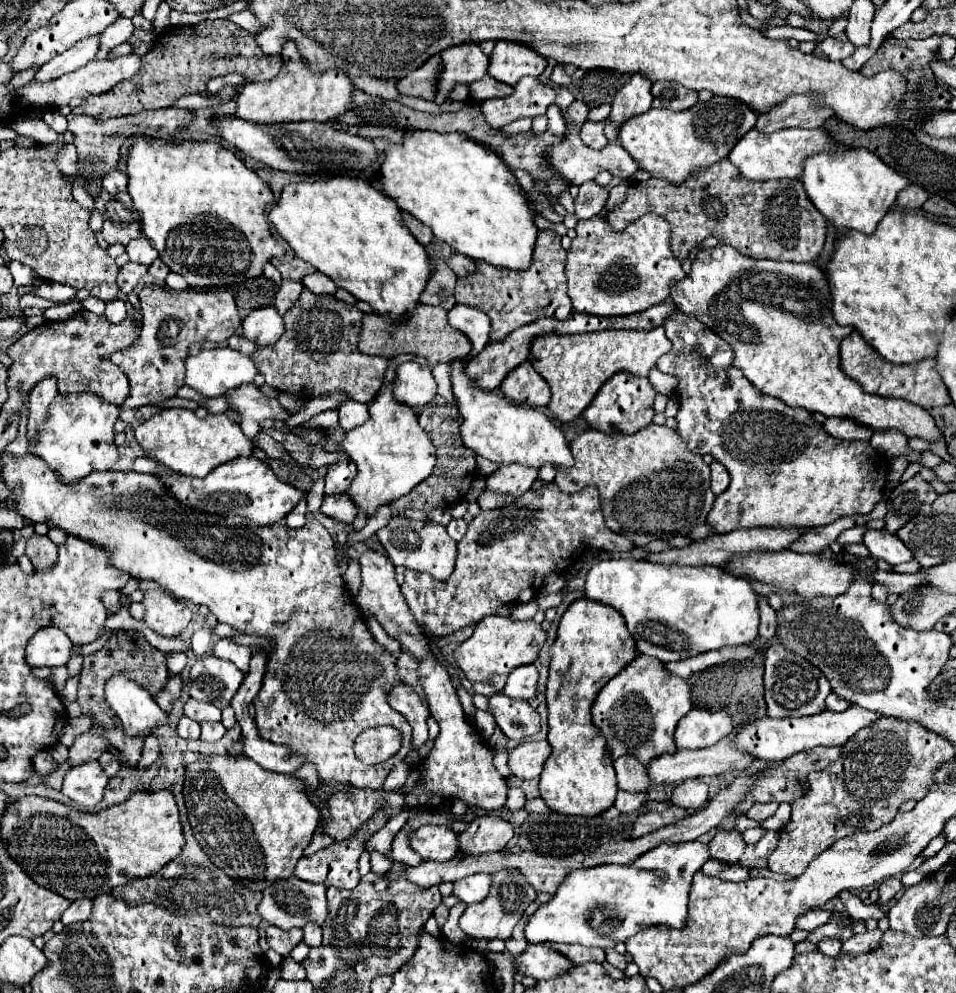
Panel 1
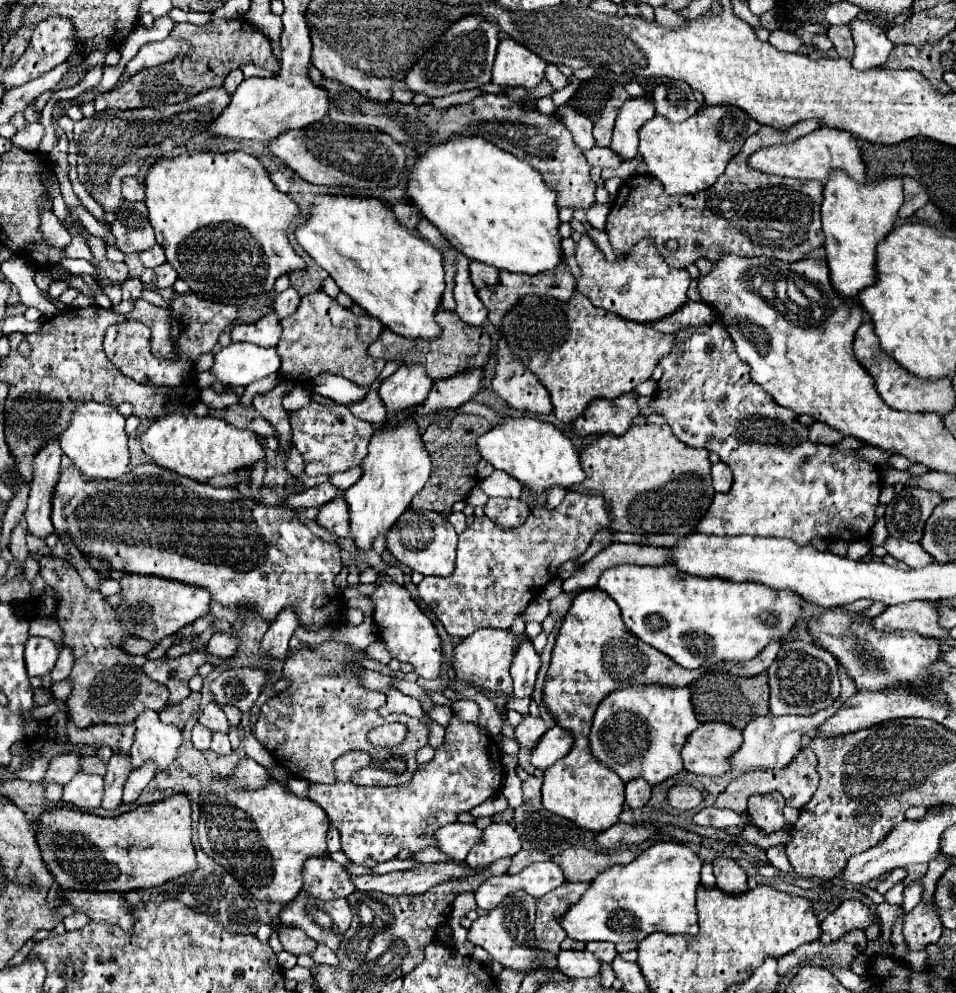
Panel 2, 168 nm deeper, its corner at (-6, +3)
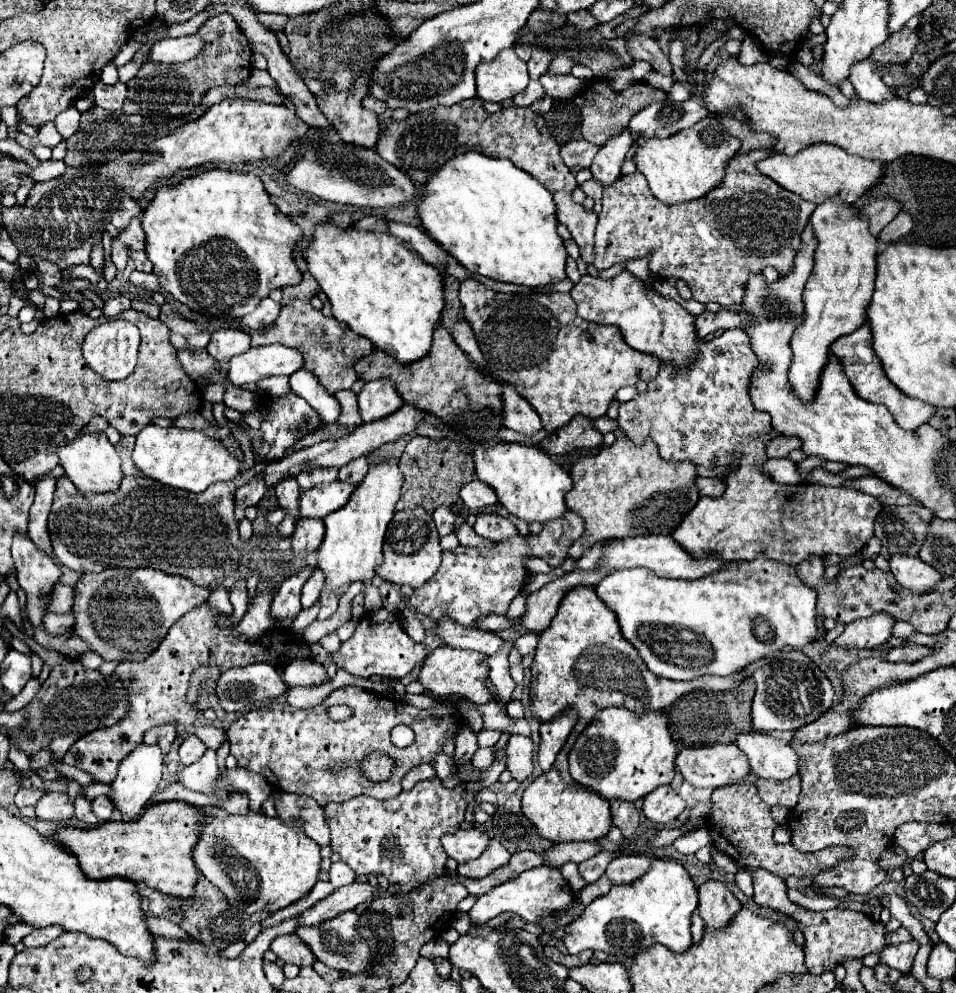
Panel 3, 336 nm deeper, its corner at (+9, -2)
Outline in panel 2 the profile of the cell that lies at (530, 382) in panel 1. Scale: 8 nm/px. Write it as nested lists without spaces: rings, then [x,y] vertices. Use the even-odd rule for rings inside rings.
[[[504,339],[498,341],[496,375],[492,389],[518,411],[532,411],[538,415],[552,413],[550,395],[534,373],[530,373],[518,359],[512,359]]]

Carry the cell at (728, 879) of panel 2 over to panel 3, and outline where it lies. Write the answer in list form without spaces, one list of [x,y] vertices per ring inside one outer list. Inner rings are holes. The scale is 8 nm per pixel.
[[[707,880],[699,888],[699,914],[707,928],[723,928],[733,920],[741,902],[737,896],[719,880]]]

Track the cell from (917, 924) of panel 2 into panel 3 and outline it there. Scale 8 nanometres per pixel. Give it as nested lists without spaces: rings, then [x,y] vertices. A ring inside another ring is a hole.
[[[909,940],[909,942],[895,944],[895,946],[887,946],[881,952],[881,962],[891,966],[891,968],[897,968],[903,974],[907,974],[911,970],[911,964],[913,964],[913,958],[915,958],[917,950],[919,950],[919,942],[917,940]]]

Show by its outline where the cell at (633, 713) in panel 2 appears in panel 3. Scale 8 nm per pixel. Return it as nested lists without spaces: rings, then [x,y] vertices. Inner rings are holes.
[[[609,706],[597,712],[593,722],[579,734],[569,754],[571,776],[603,798],[635,802],[675,776],[677,742],[671,738],[667,712],[629,712]]]

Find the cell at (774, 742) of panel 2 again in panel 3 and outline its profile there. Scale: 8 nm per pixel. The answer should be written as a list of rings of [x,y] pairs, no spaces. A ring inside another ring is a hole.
[[[759,730],[739,732],[735,740],[749,760],[751,774],[771,780],[787,780],[799,774],[799,758],[787,740]]]

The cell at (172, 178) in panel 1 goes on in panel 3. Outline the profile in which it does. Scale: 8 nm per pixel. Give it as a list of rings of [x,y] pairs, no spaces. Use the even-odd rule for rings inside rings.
[[[213,168],[197,176],[189,176],[179,184],[161,186],[143,210],[141,224],[147,236],[145,252],[153,262],[153,272],[157,274],[161,288],[195,312],[241,318],[253,312],[273,288],[301,282],[301,272],[291,256],[297,240],[301,238],[301,228],[271,204],[261,178],[253,172]]]

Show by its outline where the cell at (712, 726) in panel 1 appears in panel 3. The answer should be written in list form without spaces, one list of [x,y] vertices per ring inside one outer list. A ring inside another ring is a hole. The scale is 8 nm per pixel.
[[[713,744],[713,746],[683,746],[677,754],[677,770],[683,778],[697,788],[721,788],[741,782],[749,774],[747,756],[737,748],[737,744]]]

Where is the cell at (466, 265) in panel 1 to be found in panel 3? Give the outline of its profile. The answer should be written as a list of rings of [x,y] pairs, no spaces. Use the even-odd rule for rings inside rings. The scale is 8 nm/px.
[[[467,278],[461,282],[459,298],[489,370],[495,378],[515,384],[537,410],[547,432],[565,426],[575,414],[603,416],[619,388],[657,376],[661,360],[629,348],[615,326],[579,318],[569,294],[503,294]]]

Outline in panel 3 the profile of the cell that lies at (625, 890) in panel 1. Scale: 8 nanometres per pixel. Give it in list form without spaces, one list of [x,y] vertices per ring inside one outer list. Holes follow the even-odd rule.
[[[653,856],[649,872],[633,884],[615,884],[607,894],[585,906],[583,914],[565,926],[563,938],[551,938],[549,944],[563,942],[569,954],[585,948],[603,950],[611,956],[635,956],[637,950],[651,944],[663,944],[673,952],[685,952],[691,942],[691,912],[697,908],[697,888],[689,872],[673,860]]]

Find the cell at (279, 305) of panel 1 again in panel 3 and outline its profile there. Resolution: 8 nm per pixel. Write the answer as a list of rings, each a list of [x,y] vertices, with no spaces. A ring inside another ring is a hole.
[[[265,298],[265,300],[261,300],[261,304],[251,314],[241,318],[241,328],[247,332],[263,330],[265,326],[269,326],[277,320],[279,312],[281,312],[281,304],[273,302],[271,298]]]

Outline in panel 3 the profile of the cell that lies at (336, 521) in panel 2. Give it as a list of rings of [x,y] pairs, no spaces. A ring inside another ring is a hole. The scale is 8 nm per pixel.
[[[299,518],[295,532],[291,536],[293,550],[297,554],[301,552],[315,552],[321,546],[321,540],[325,536],[325,524],[323,520],[309,520],[309,518]]]

